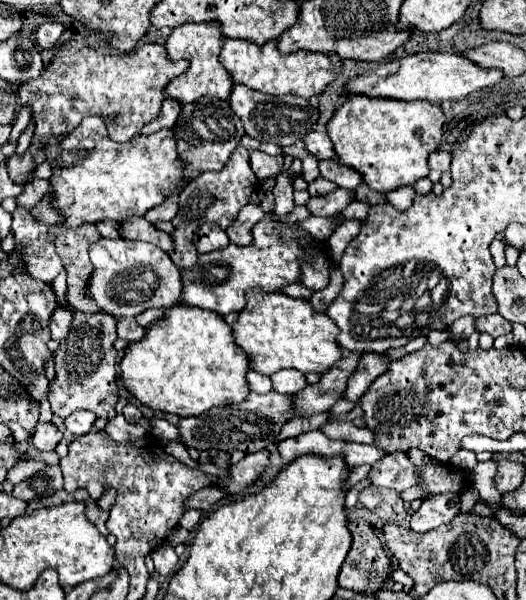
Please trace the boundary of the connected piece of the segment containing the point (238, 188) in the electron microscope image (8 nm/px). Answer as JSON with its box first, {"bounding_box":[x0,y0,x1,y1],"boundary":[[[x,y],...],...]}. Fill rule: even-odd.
{"bounding_box":[172,146,258,268],"boundary":[[[238,146],[234,150],[228,164],[220,172],[204,172],[200,176],[196,176],[194,180],[190,180],[178,196],[180,210],[178,210],[176,218],[172,220],[172,224],[174,224],[172,240],[176,244],[176,252],[172,254],[172,260],[180,268],[194,268],[196,260],[198,260],[198,252],[192,244],[194,232],[204,222],[214,222],[214,224],[218,224],[220,228],[226,230],[236,220],[240,208],[248,204],[248,198],[256,188],[258,188],[258,180],[256,180],[256,174],[252,172],[252,168],[250,168],[250,154],[244,146]]]}

